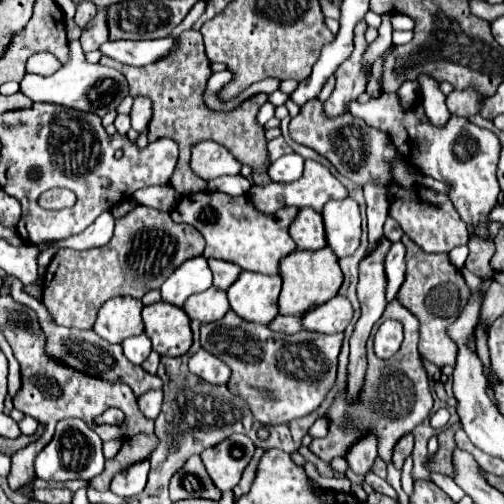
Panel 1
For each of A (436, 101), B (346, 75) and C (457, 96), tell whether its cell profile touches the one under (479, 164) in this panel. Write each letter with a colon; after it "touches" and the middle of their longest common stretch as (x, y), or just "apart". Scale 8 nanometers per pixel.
A: touches (431, 119)
B: touches (348, 105)
C: touches (459, 115)

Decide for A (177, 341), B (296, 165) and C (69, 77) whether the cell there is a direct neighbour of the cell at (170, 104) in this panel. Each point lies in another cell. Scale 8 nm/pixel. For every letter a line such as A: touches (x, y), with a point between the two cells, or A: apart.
A: apart
B: touches (268, 174)
C: touches (118, 71)

